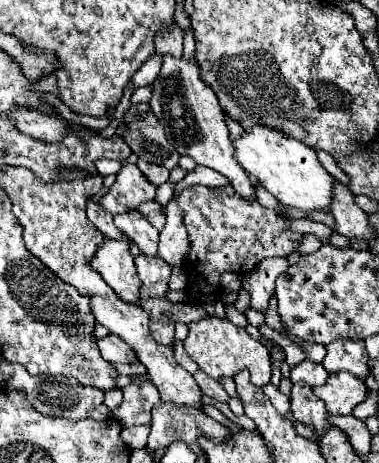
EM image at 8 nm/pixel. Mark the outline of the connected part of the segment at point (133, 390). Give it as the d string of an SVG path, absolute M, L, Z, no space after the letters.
M134 381L132 385L124 387L122 393L124 401L114 411L116 421L120 421L122 427L148 425L150 411L160 405L160 395L156 393L156 387L150 381Z

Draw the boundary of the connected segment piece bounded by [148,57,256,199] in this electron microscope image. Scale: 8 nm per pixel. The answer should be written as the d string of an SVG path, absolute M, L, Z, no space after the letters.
M164 57L162 59L162 69L158 77L152 83L152 99L150 99L150 109L162 123L166 131L168 143L180 153L192 157L198 165L210 167L224 177L232 181L232 187L240 197L244 199L256 199L254 197L254 187L250 179L246 177L244 169L238 165L234 157L234 147L228 135L226 127L226 115L220 109L216 95L204 85L198 77L198 63L188 63L186 59L176 59L176 57Z

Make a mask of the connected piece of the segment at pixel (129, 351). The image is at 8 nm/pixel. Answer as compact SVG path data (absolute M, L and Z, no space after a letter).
M106 335L98 339L98 349L100 349L100 355L110 363L136 363L138 361L134 349L116 335Z

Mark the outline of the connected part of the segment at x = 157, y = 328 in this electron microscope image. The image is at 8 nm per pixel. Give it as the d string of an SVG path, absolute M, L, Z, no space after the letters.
M150 321L150 335L160 345L172 345L174 343L174 323L166 323L162 327L162 321Z

